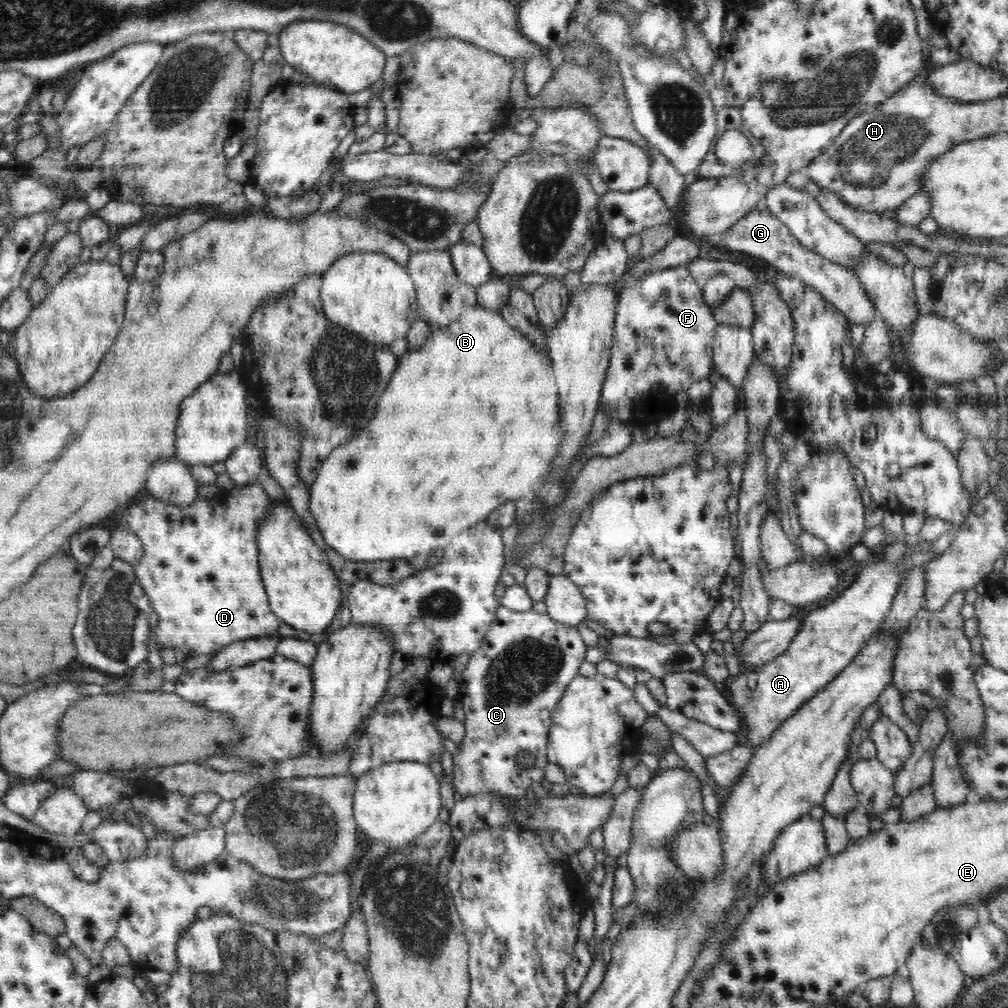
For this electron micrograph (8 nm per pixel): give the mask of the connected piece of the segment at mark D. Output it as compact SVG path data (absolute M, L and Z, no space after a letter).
M260 483L234 488L234 498L230 498L228 504L202 498L194 500L190 506L176 506L166 503L163 498L143 498L138 504L128 507L119 522L120 527L136 533L144 545L142 558L133 568L136 569L138 585L148 595L160 620L152 629L146 660L153 669L161 672L164 669L158 653L162 648L180 648L186 658L191 658L222 652L238 640L278 634L281 621L269 605L261 579L256 540L257 530L267 515L271 500Z

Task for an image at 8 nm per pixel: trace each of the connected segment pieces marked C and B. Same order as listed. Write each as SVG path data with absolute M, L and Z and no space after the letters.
M500 605L494 616L494 622L490 631L487 633L483 646L480 646L476 653L473 653L466 664L466 668L461 673L458 686L458 698L456 702L465 712L463 724L465 726L465 734L459 743L458 754L453 756L454 771L453 789L459 792L462 797L476 796L476 794L484 794L484 792L497 792L501 796L509 796L513 800L525 798L526 792L532 788L532 784L542 784L545 779L545 770L549 764L547 758L547 742L549 738L549 730L551 727L551 712L555 710L556 704L560 702L560 698L564 696L564 692L568 690L568 683L579 675L580 666L584 664L586 658L586 642L581 638L578 628L574 626L564 625L562 622L552 619L548 613L538 613L533 609L527 611L515 611Z
M474 305L448 326L431 333L423 345L415 349L408 347L405 354L399 358L388 386L377 399L377 410L372 420L368 422L368 426L353 435L348 442L335 446L323 460L318 476L311 484L310 511L316 519L316 525L325 546L328 545L336 550L347 561L351 560L355 563L375 560L392 561L396 558L412 558L416 554L432 555L434 550L448 546L458 533L485 520L500 504L516 501L519 498L533 500L534 488L546 480L554 464L554 458L558 456L560 436L562 436L560 399L558 399L557 384L554 381L551 358L540 351L522 332L513 328L501 313Z

